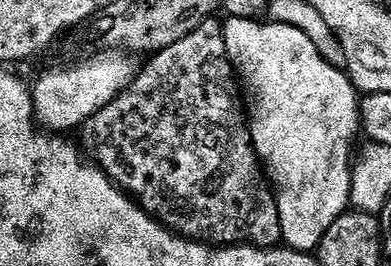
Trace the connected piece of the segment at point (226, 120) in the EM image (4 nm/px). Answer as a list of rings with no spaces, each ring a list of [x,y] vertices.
[[[214,17],[205,19],[196,30],[188,33],[188,37],[176,41],[176,45],[151,54],[150,64],[139,73],[138,80],[132,85],[129,84],[126,89],[126,103],[117,103],[113,99],[110,102],[110,111],[106,111],[106,119],[118,119],[118,115],[126,115],[126,119],[134,119],[134,115],[138,115],[138,119],[146,119],[146,115],[150,115],[150,107],[162,107],[162,103],[170,103],[170,107],[174,107],[174,99],[178,99],[178,191],[142,191],[142,187],[138,187],[138,200],[136,200],[138,206],[143,211],[147,211],[153,219],[157,219],[167,231],[173,231],[175,235],[181,235],[184,239],[193,239],[211,245],[249,245],[274,249],[282,243],[282,222],[278,212],[278,201],[264,174],[258,155],[254,152],[254,142],[250,139],[248,115],[243,104],[242,107],[238,104],[240,84],[235,76],[234,66],[230,64],[230,58],[226,56],[222,23],[216,19]]]

